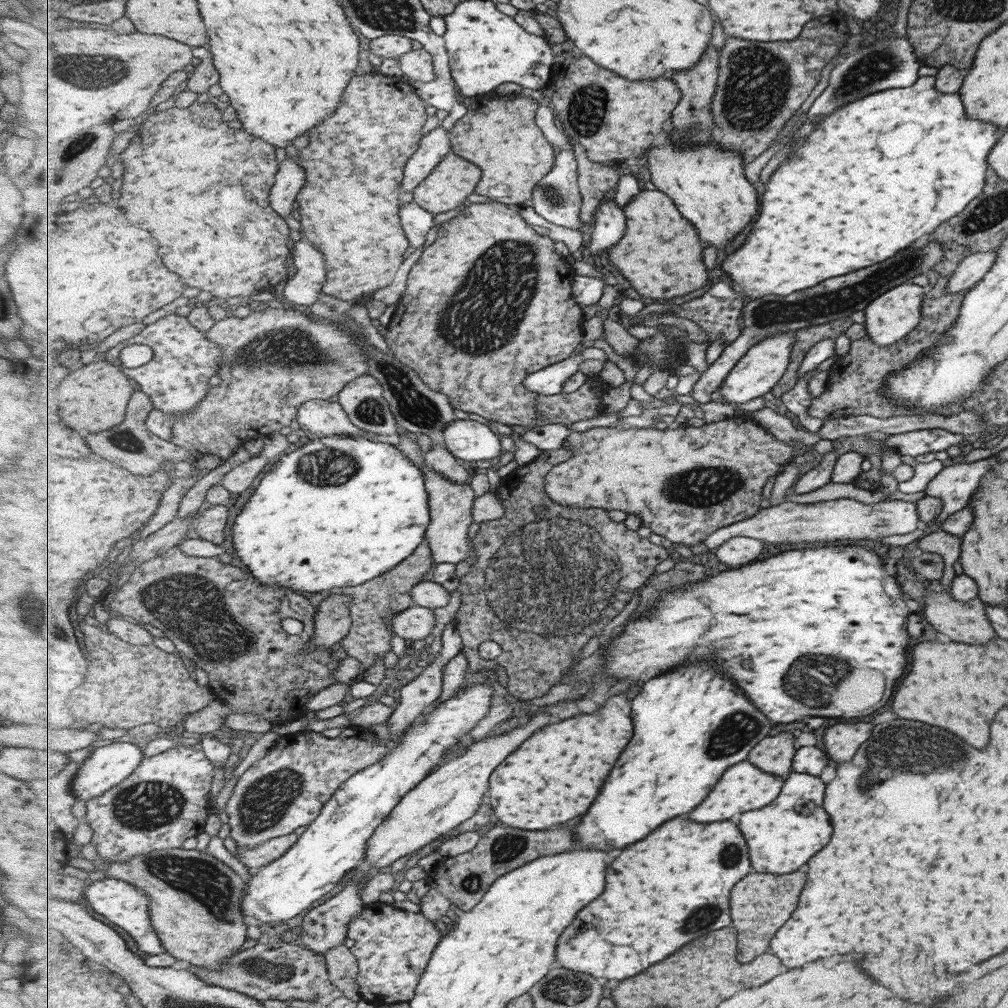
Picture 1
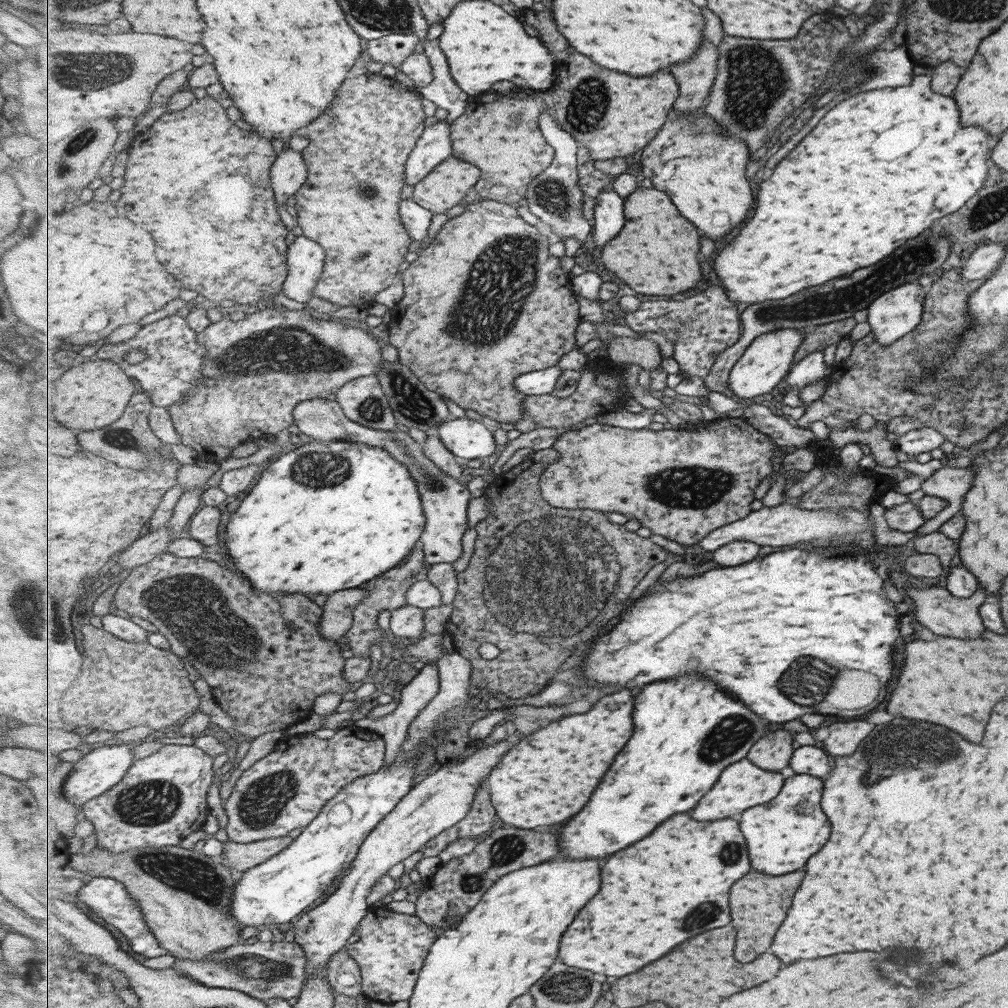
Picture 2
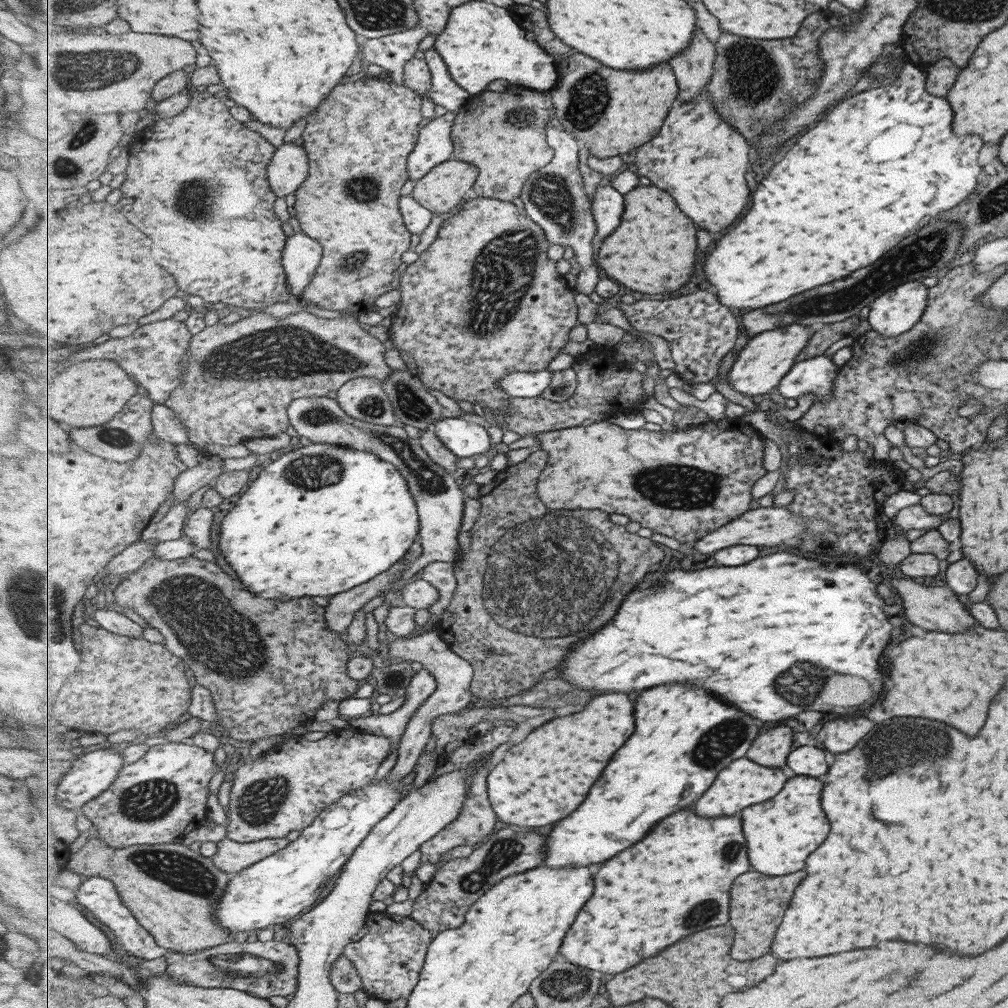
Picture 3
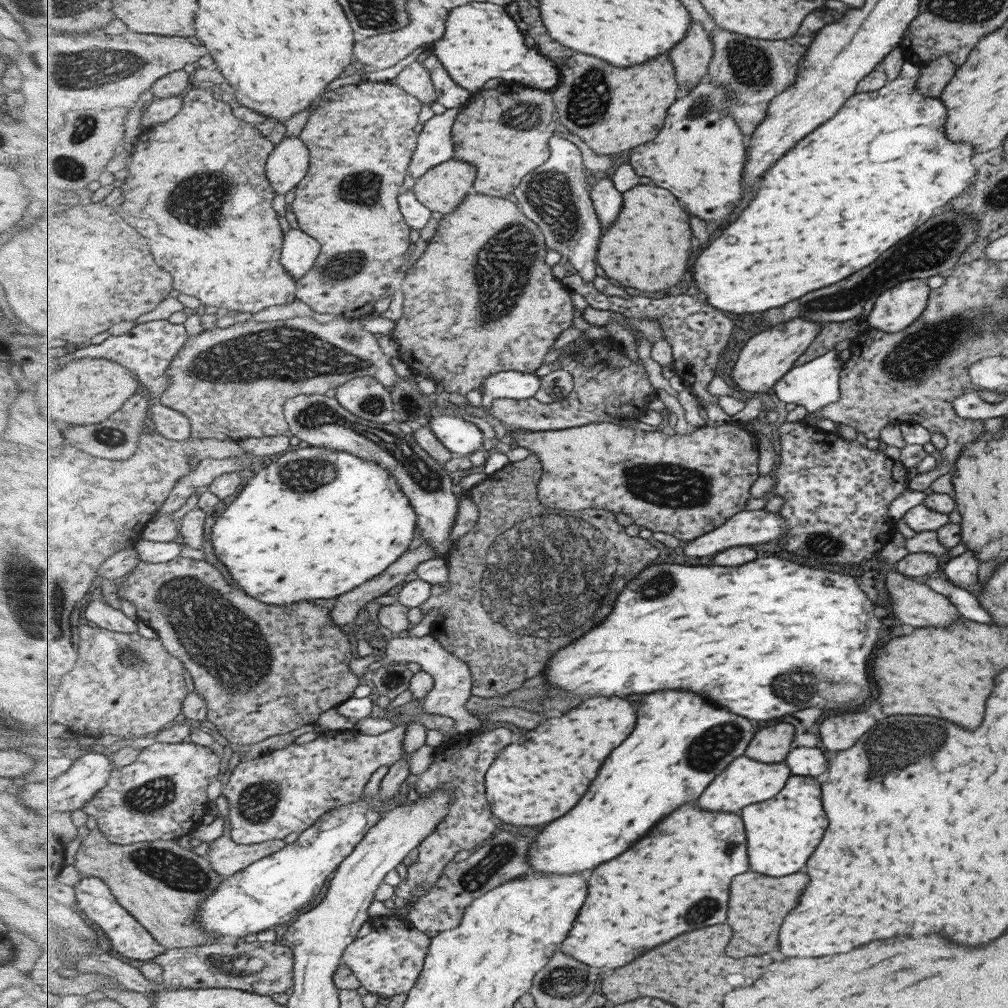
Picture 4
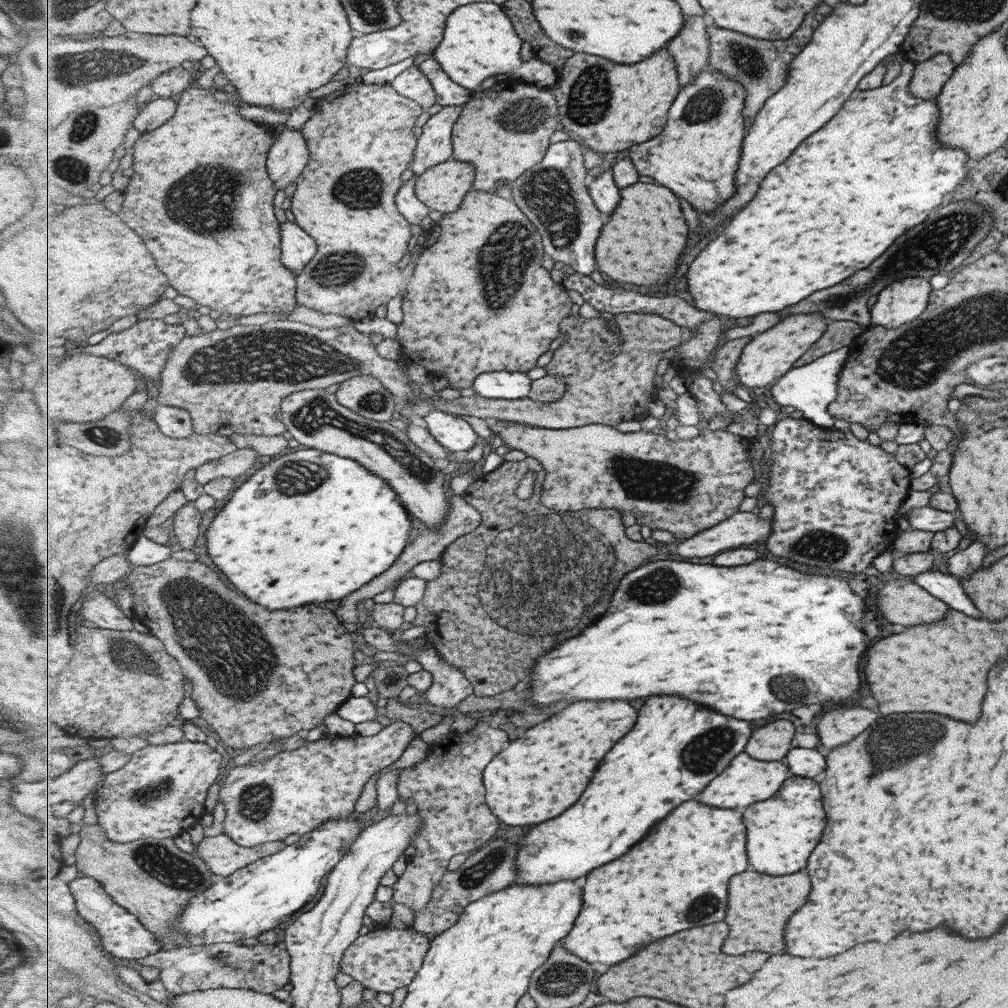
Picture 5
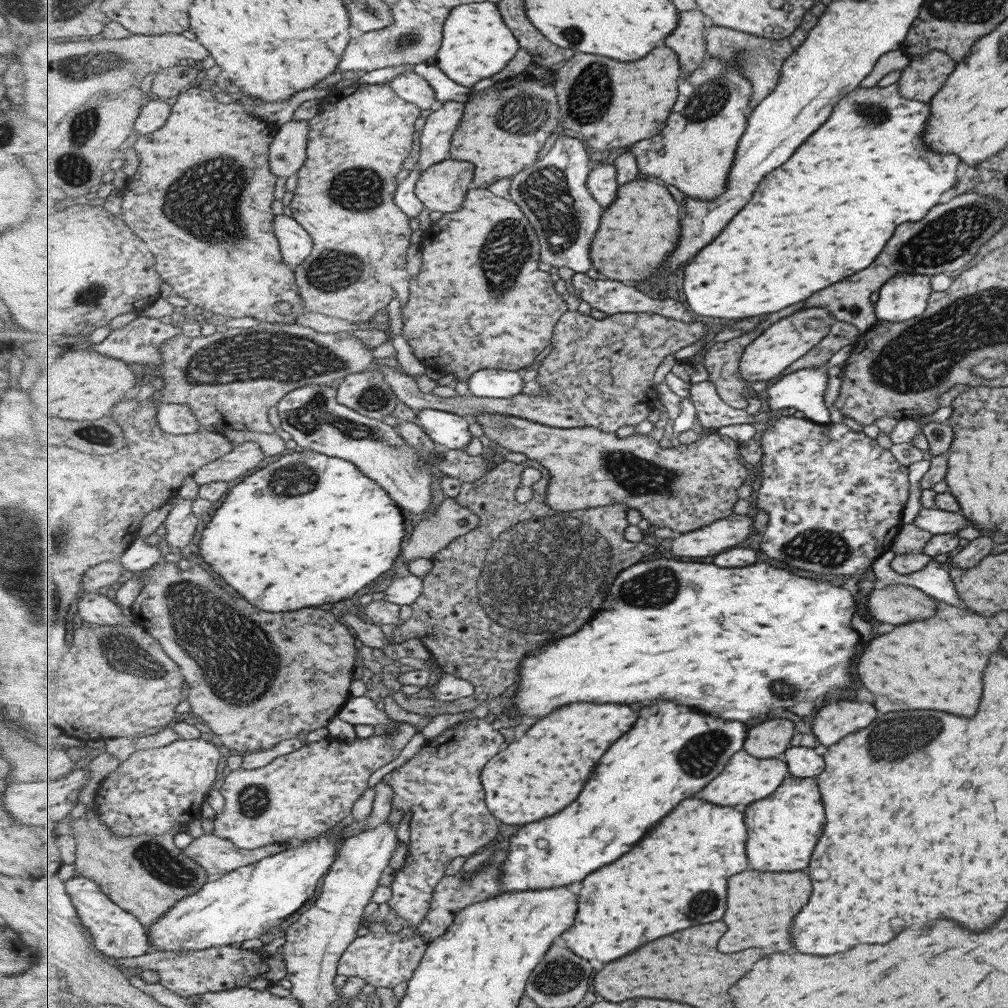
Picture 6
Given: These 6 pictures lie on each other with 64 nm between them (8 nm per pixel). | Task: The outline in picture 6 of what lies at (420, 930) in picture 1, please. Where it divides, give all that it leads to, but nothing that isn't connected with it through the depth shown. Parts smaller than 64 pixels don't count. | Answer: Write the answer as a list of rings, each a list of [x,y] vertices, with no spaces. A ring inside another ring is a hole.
[[[382,928],[373,929],[366,935],[357,937],[357,940],[343,952],[337,966],[339,970],[337,975],[361,976],[367,980],[367,984],[373,984],[377,988],[392,989],[403,982],[410,982],[428,950],[428,945],[429,942],[417,933],[413,936],[405,936],[405,934],[387,932]]]

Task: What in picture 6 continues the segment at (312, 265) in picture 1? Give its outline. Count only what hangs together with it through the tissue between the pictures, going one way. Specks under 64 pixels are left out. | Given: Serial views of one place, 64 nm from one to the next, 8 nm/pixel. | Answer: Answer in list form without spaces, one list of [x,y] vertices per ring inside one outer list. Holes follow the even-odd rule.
[[[277,215],[275,234],[279,239],[284,262],[293,269],[303,265],[313,252],[313,238],[293,216]]]

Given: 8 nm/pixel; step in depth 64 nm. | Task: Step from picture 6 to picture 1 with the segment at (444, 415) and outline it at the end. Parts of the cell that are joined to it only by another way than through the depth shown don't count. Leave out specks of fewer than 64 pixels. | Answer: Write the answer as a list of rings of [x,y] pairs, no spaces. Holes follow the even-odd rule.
[[[457,419],[443,430],[443,436],[447,448],[469,462],[493,460],[503,452],[499,434],[481,422]]]

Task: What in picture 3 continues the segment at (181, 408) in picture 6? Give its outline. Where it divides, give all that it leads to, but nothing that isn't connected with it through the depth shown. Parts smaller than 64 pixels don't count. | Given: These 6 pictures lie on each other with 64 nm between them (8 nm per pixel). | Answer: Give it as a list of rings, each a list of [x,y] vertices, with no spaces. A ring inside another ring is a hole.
[[[156,405],[152,409],[152,423],[156,436],[163,441],[171,444],[189,443],[187,426],[166,405]]]

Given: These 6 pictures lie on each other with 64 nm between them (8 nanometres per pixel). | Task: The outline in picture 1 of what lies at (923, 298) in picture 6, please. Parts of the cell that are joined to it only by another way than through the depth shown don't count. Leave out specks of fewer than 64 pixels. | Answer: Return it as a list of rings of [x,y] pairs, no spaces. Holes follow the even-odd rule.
[[[912,281],[895,286],[878,298],[873,299],[862,310],[865,318],[865,322],[863,322],[865,336],[879,346],[897,343],[907,333],[912,332],[917,327],[920,319],[920,304],[923,298],[923,288],[917,281]]]

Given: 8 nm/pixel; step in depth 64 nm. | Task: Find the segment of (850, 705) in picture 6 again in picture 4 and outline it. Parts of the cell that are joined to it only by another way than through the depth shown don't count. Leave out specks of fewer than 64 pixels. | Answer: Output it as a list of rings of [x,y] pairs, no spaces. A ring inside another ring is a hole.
[[[863,712],[857,714],[835,714],[821,721],[818,727],[818,740],[827,751],[841,751],[851,748],[855,740],[868,732],[875,720]]]

